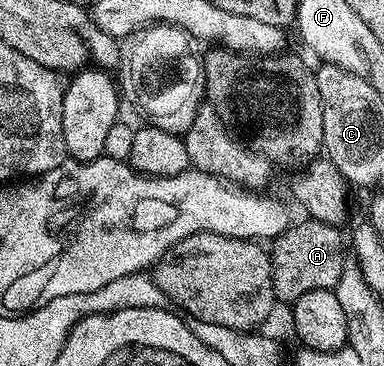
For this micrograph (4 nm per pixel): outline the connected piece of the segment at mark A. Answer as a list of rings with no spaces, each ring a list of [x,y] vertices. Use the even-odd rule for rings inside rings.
[[[310,218],[290,225],[288,230],[272,241],[270,258],[272,260],[272,288],[278,303],[291,304],[305,292],[313,290],[334,289],[342,277],[347,263],[345,252],[345,238],[342,231],[323,221]]]

